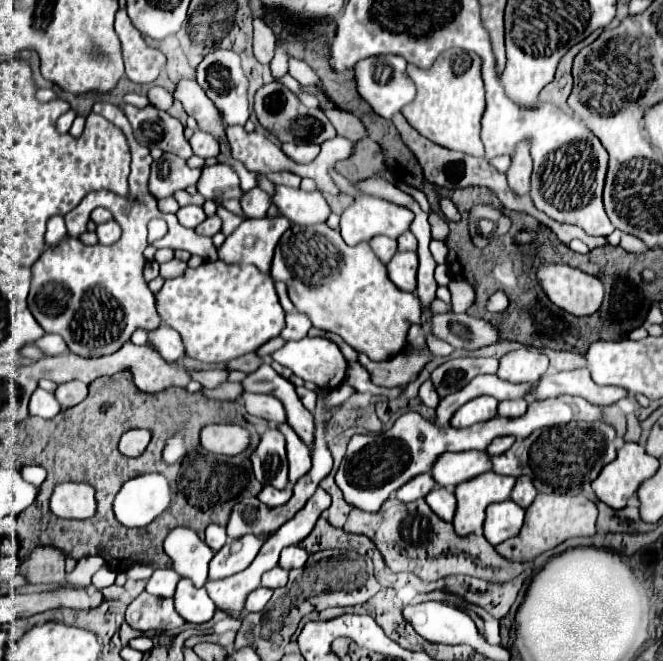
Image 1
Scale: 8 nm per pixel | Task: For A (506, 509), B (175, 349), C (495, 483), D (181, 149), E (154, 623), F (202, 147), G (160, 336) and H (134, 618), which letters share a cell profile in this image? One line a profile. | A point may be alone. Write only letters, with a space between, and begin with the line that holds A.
A
B G
C
D
E H
F

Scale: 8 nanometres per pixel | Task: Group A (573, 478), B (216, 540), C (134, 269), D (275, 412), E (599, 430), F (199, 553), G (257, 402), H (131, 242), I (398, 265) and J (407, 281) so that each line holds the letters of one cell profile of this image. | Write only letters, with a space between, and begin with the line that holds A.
A E
B
C H
D G
F
I J

